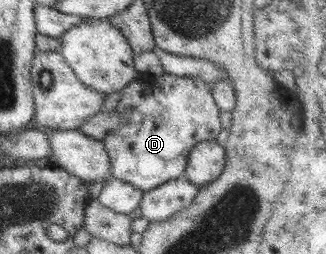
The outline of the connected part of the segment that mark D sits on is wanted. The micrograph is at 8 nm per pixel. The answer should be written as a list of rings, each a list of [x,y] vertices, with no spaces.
[[[168,73],[154,77],[154,82],[150,84],[144,84],[138,75],[121,88],[118,105],[112,111],[122,116],[124,123],[120,123],[101,140],[110,159],[110,178],[126,182],[146,192],[182,175],[190,149],[198,142],[216,140],[218,132],[222,129],[219,120],[220,110],[212,98],[210,89],[211,85],[202,78],[180,77]]]

